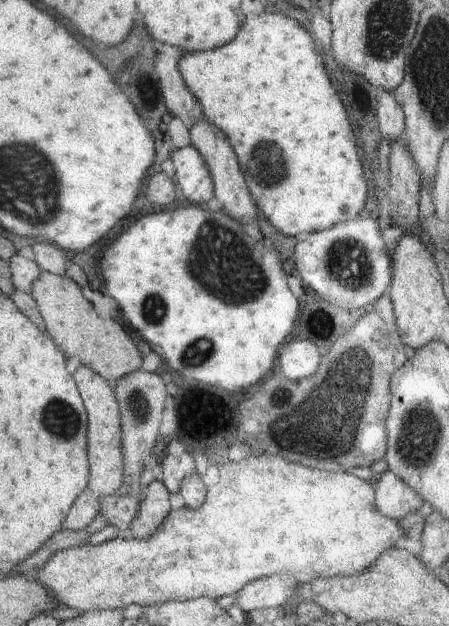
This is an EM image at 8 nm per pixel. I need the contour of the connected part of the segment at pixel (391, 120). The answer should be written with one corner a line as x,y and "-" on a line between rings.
379,90
377,102
376,110
381,136
390,139
389,144
395,143
405,136
406,116
404,110
395,100
393,92

